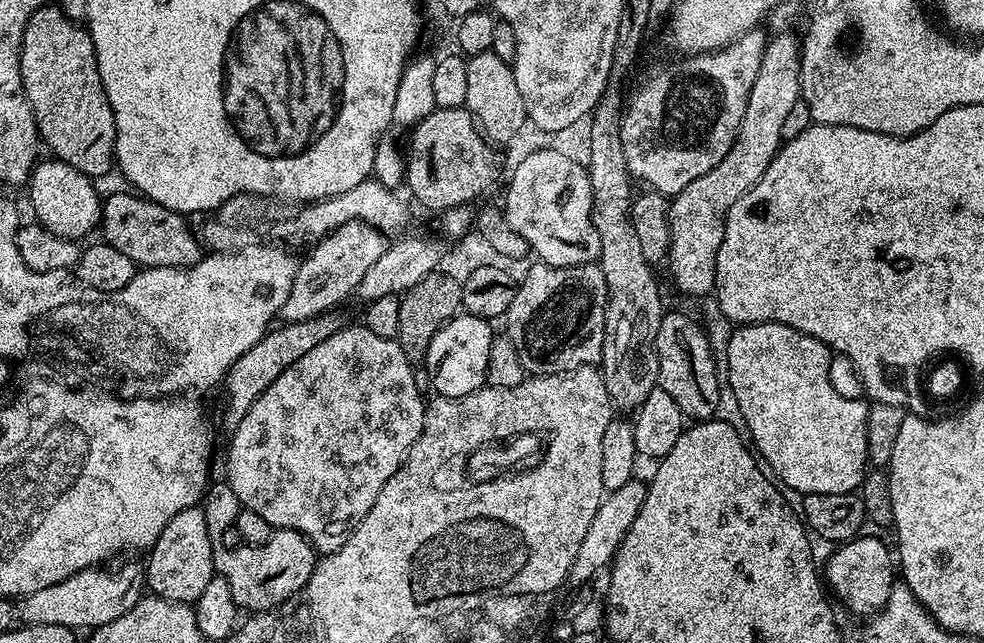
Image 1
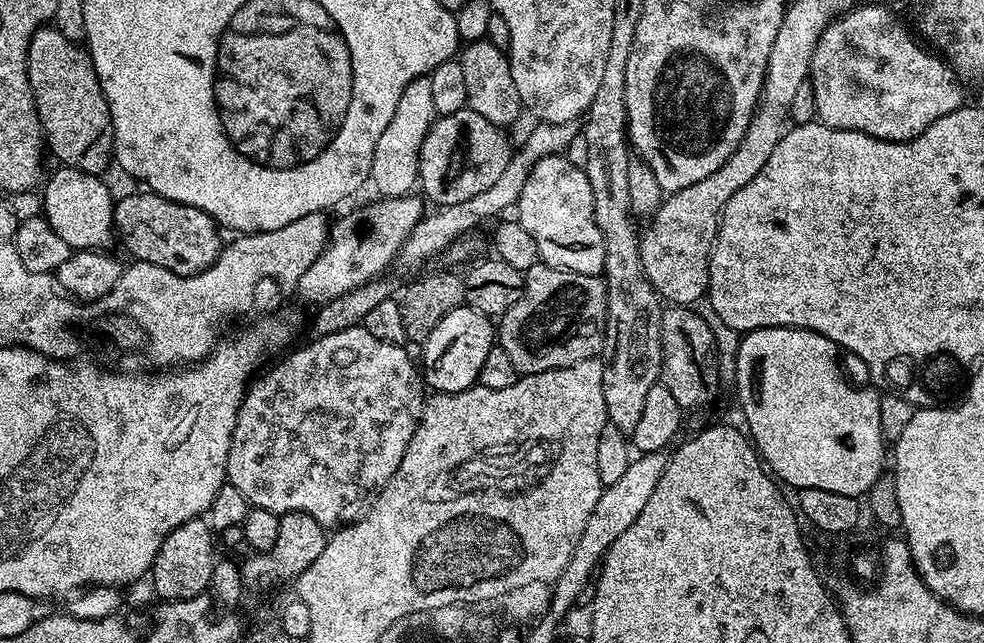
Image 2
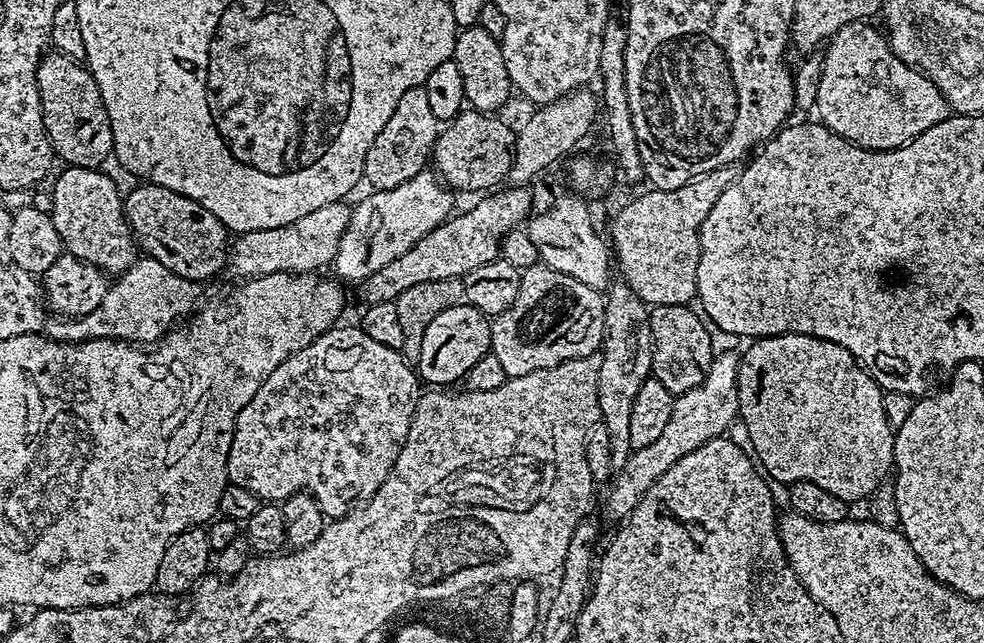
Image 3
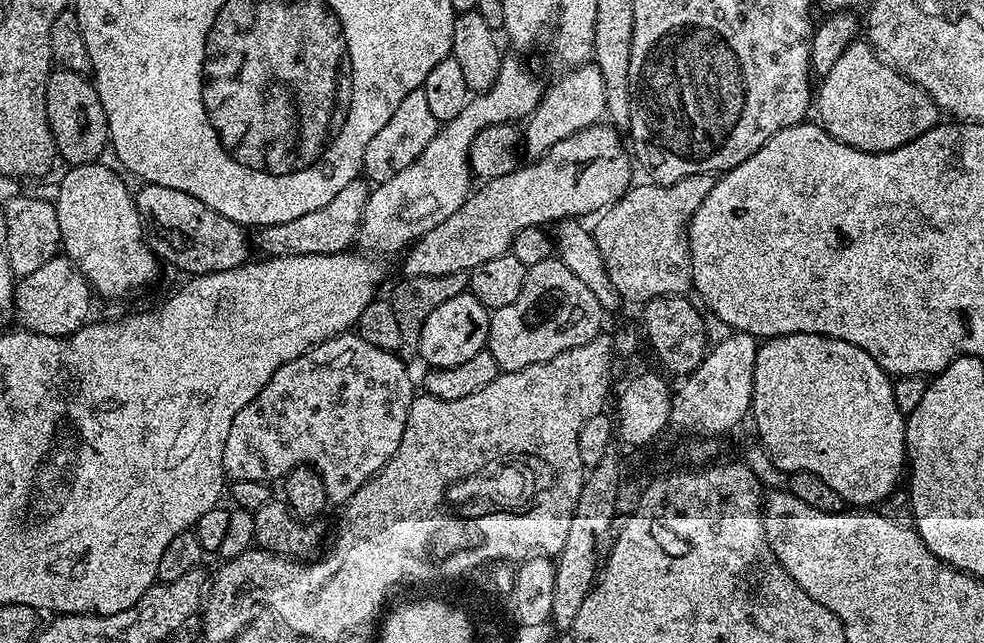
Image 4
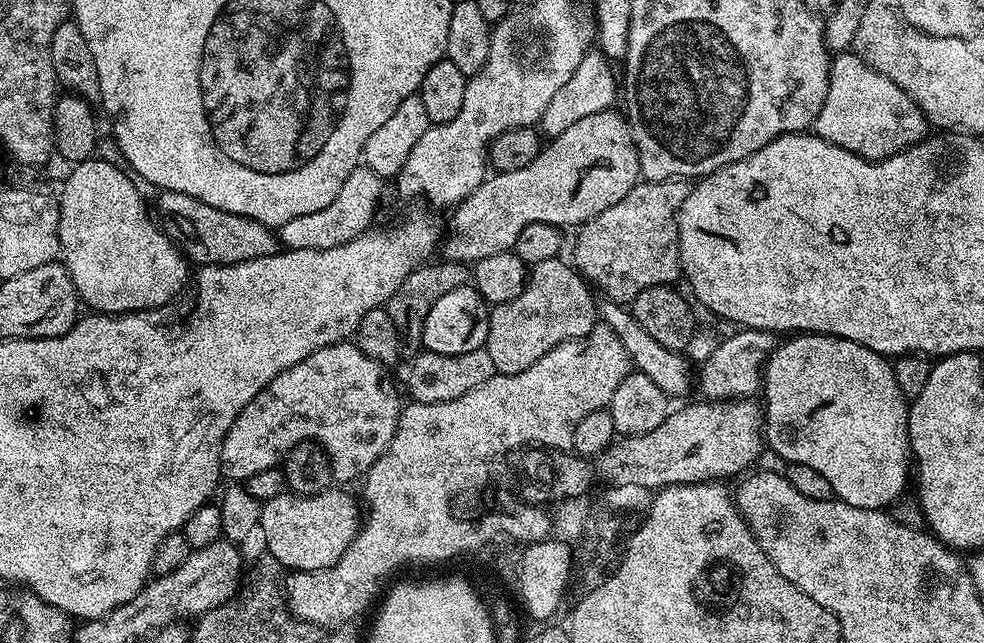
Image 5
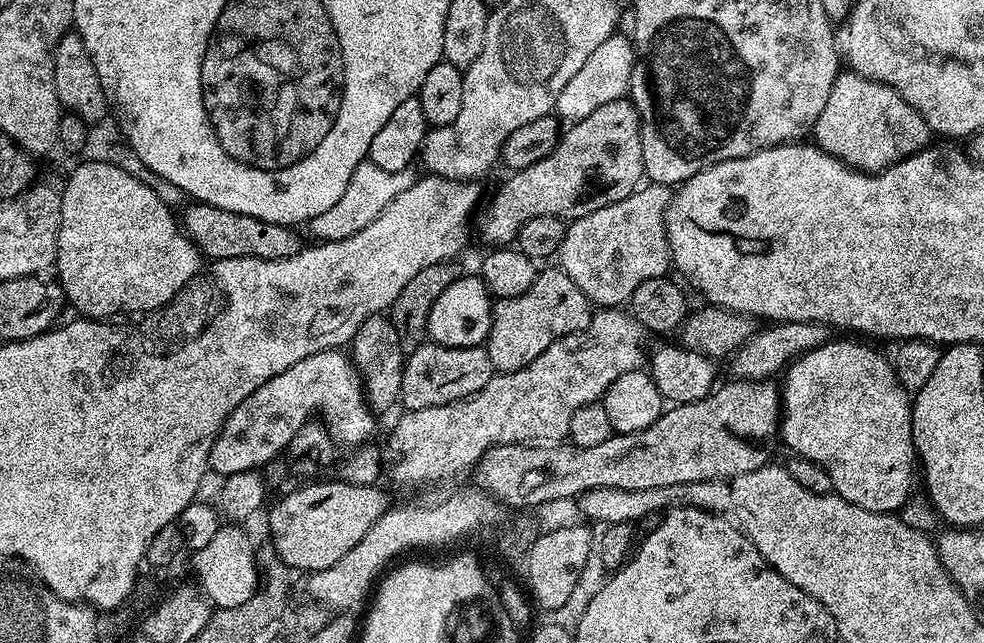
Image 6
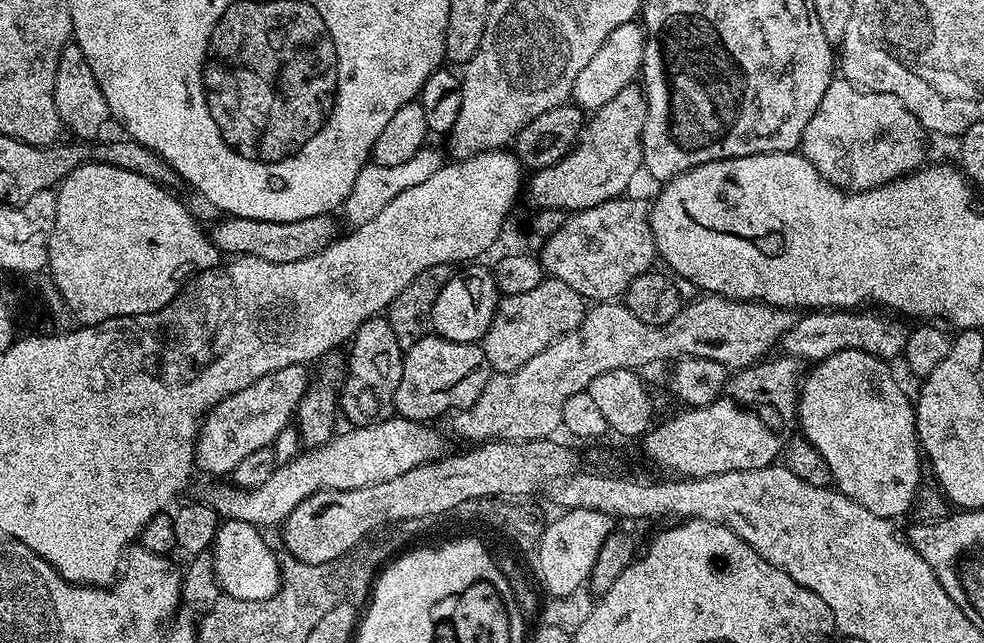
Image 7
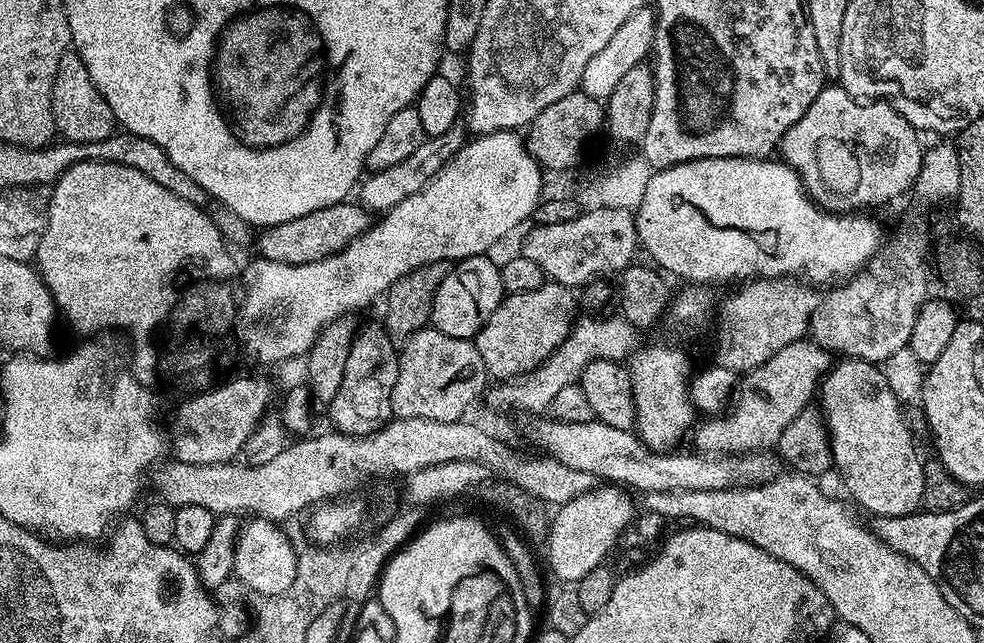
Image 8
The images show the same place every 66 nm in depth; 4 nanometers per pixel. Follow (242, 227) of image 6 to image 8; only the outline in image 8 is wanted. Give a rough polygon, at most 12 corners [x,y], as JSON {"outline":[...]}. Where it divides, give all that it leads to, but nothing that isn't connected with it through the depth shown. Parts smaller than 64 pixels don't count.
{"outline":[[359,203],[326,206],[263,229],[259,255],[330,258],[370,227]]}

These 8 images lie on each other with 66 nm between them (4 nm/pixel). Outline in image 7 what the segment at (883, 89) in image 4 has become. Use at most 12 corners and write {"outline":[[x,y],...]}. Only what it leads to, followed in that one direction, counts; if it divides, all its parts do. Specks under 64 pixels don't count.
{"outline":[[834,78],[799,151],[865,192],[925,163],[894,94]]}

